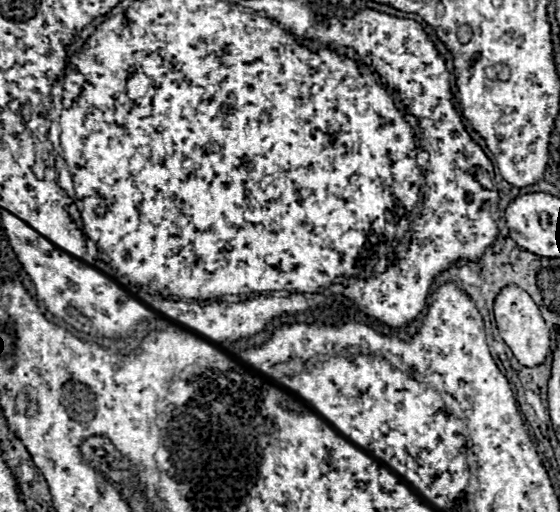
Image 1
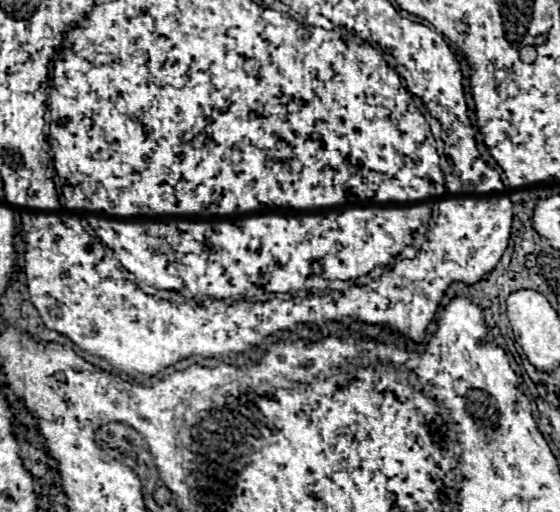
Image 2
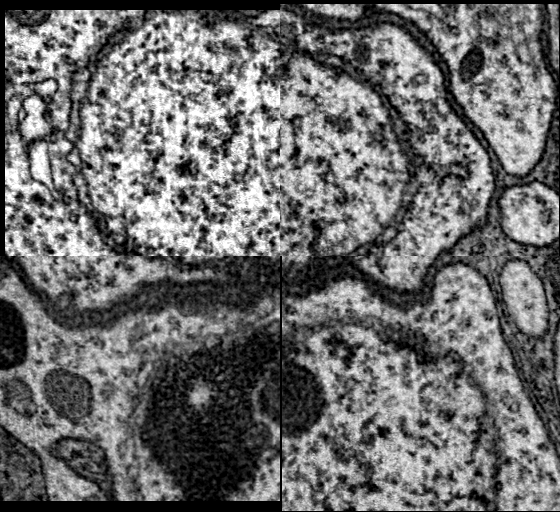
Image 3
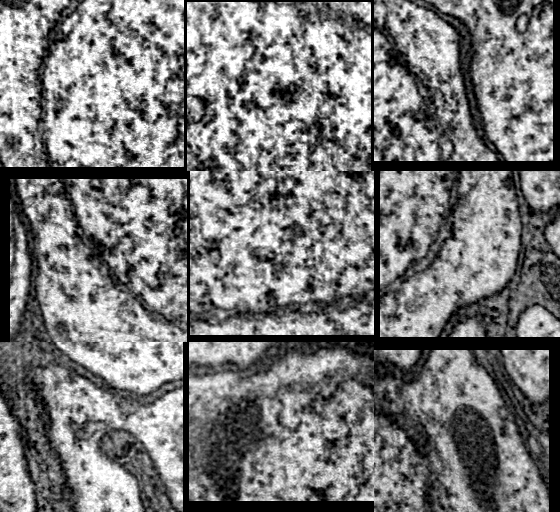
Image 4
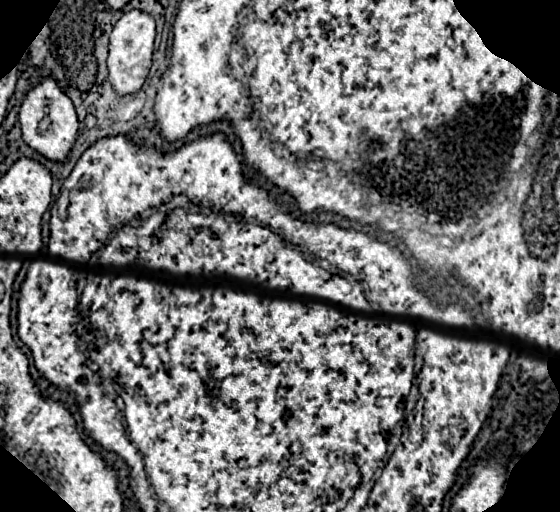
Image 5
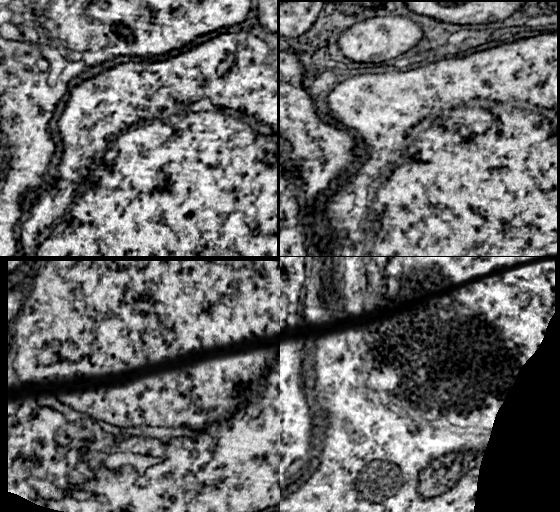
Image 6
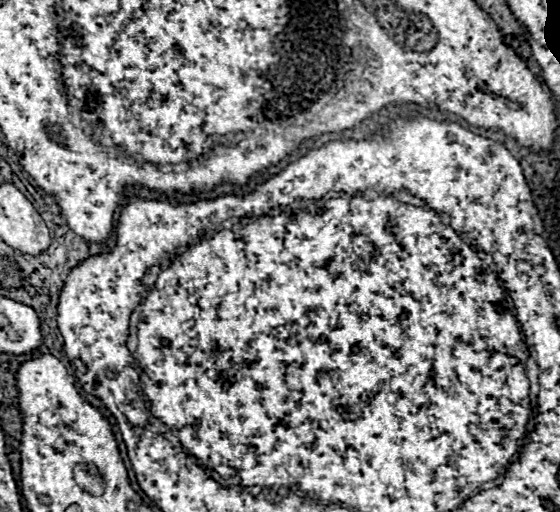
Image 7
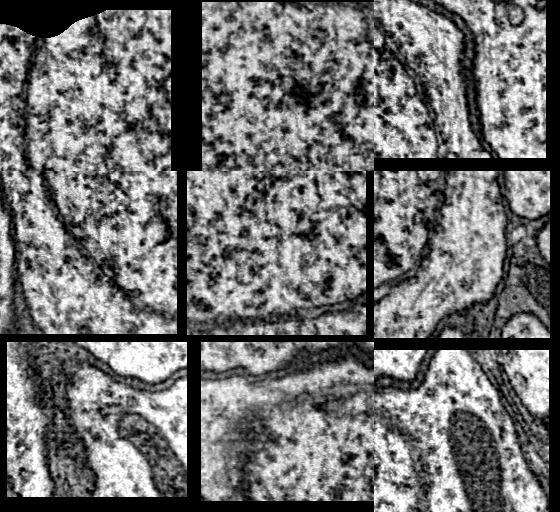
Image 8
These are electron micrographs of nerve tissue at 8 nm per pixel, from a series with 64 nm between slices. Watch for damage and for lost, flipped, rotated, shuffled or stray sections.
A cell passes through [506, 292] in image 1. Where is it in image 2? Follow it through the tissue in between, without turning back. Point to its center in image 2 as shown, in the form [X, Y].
[536, 324]

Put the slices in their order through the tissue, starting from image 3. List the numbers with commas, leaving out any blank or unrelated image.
3, 6, 1, 5, 7, 2, 4, 8

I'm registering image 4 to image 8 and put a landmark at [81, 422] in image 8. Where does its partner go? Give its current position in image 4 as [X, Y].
[71, 438]

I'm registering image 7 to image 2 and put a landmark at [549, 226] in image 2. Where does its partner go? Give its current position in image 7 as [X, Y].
[17, 314]

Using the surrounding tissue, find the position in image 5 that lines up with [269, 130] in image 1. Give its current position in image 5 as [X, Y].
[203, 340]

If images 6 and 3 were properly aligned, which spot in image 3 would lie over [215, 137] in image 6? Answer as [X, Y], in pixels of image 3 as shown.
[390, 171]

